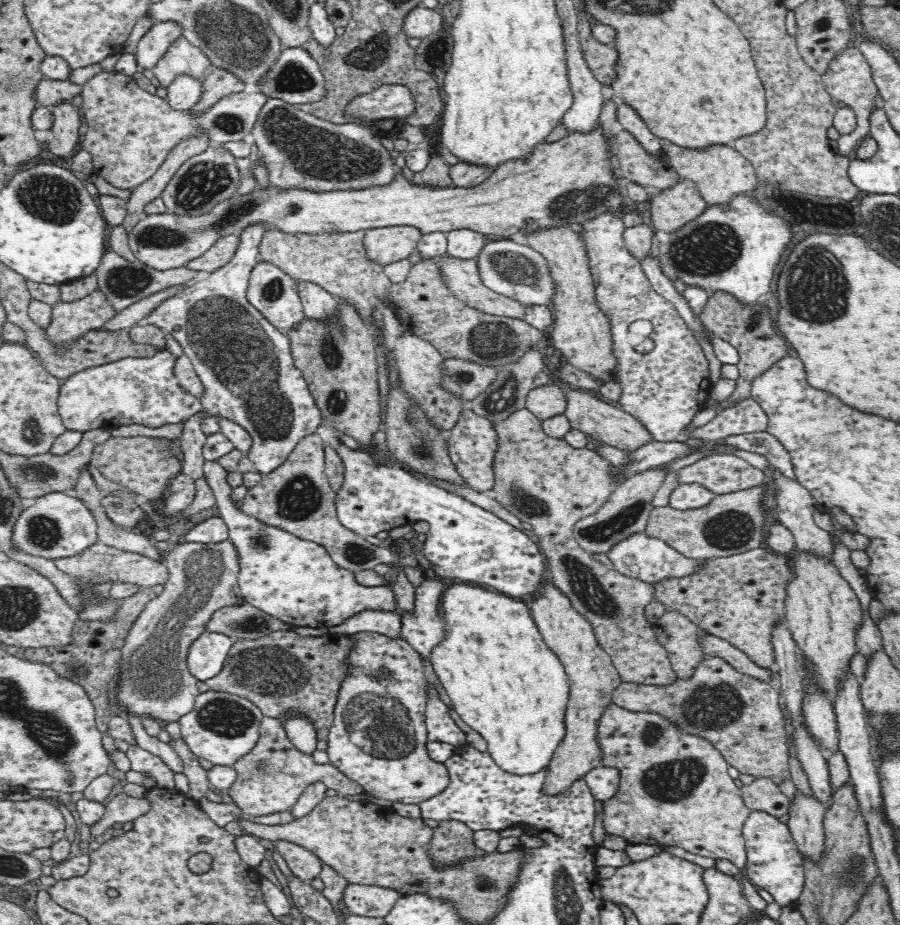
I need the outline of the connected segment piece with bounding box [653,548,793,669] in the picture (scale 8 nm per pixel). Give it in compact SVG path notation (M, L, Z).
M758 548L733 556L715 557L702 560L702 562L699 562L699 569L695 570L693 574L688 574L687 576L681 578L669 577L661 582L654 583L653 600L658 601L658 603L662 603L666 611L674 611L682 614L682 616L684 616L690 623L699 626L706 633L710 633L718 638L727 640L732 646L738 648L738 650L741 650L744 654L747 654L752 662L756 663L762 668L769 669L770 667L774 667L775 662L772 644L772 626L774 626L777 621L782 621L785 619L784 590L786 583L790 582L790 580L793 578L788 559L789 556L775 554L775 552L772 550L769 555L766 550Z

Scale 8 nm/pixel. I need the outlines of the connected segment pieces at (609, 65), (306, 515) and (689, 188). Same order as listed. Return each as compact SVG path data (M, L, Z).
M586 12L581 16L579 23L579 37L584 58L594 77L602 85L609 85L614 81L614 63L618 58L618 51L610 44L596 41L592 37L591 26L594 25L592 18Z
M317 432L305 436L290 452L286 462L264 474L256 486L248 489L246 496L240 500L239 507L261 522L324 546L338 566L353 574L374 570L380 564L391 563L428 568L430 562L423 558L420 552L411 556L399 556L394 550L374 546L363 536L342 526L336 514L336 491L326 479L325 446L323 438Z
M679 177L676 184L660 192L650 200L650 220L656 230L672 232L678 226L694 220L707 208L695 182Z

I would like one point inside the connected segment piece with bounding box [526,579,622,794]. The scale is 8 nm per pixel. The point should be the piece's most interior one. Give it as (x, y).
(592, 677)

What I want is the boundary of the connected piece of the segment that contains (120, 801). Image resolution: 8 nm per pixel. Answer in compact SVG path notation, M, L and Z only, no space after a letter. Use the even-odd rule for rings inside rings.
M125 793L118 794L108 802L101 822L91 826L91 836L102 835L107 828L111 828L118 822L123 824L130 820L135 821L139 816L149 812L150 805L152 805L152 799L149 797L136 798Z

